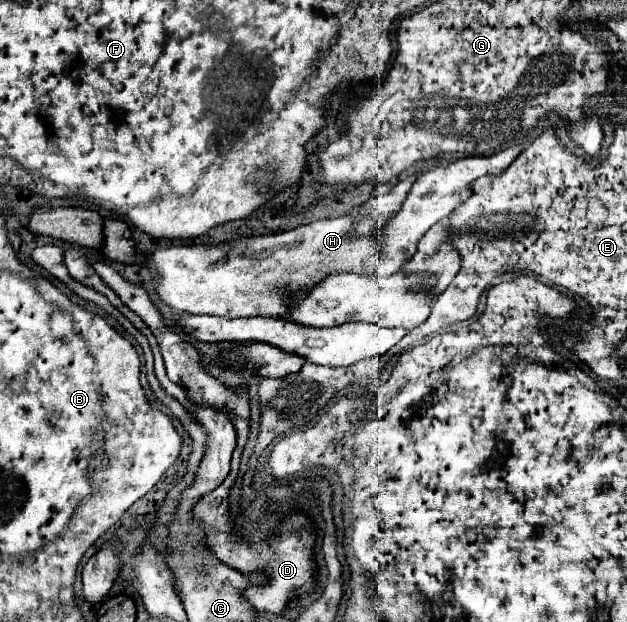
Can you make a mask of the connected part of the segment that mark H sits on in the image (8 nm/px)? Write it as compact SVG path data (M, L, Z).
M517 145L491 157L467 157L449 165L433 167L413 183L401 209L389 219L389 223L369 237L355 235L357 217L349 213L275 235L239 239L239 245L247 245L247 249L235 249L235 253L223 253L223 245L181 245L157 249L149 259L155 293L165 305L185 313L219 315L229 319L255 315L273 317L275 313L283 313L283 301L279 301L279 289L283 289L283 285L311 285L311 281L319 281L319 277L325 277L327 273L389 277L411 259L419 237L469 197L471 181L481 175L499 175L523 151L523 147L525 145Z

